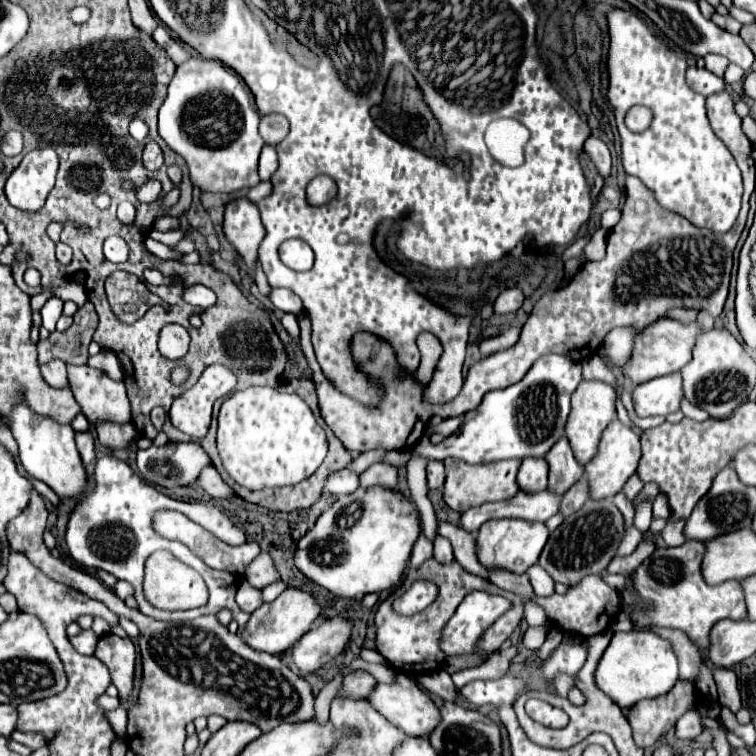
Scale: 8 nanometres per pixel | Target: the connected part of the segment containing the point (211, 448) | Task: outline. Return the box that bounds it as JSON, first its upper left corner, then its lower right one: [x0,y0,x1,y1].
[201,421,219,465]

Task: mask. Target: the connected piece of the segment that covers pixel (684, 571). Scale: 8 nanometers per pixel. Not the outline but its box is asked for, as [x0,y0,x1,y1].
[627,541,747,647]

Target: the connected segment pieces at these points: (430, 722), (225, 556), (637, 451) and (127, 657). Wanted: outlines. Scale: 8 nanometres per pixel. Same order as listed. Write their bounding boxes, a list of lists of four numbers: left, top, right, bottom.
[[369,675,441,737],[185,517,259,577],[585,421,641,499],[95,633,135,699]]

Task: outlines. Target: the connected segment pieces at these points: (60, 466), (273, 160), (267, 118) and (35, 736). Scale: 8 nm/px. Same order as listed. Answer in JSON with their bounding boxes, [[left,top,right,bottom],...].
[[7,405,87,499],[259,147,277,181],[259,115,287,145],[11,730,45,749]]

